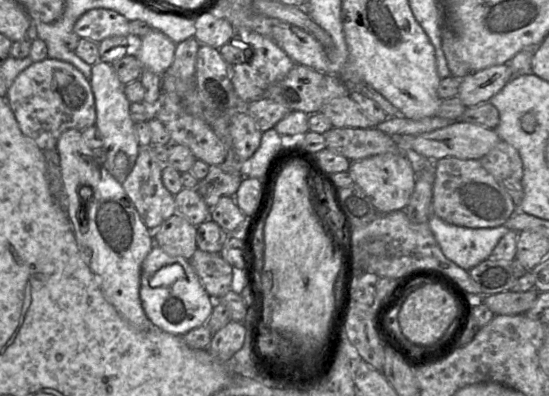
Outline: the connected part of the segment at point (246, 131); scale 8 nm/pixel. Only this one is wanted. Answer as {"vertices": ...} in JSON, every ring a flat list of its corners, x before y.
{"vertices":[[245,110,232,117,229,129,236,154,248,160,259,148,263,132]]}

